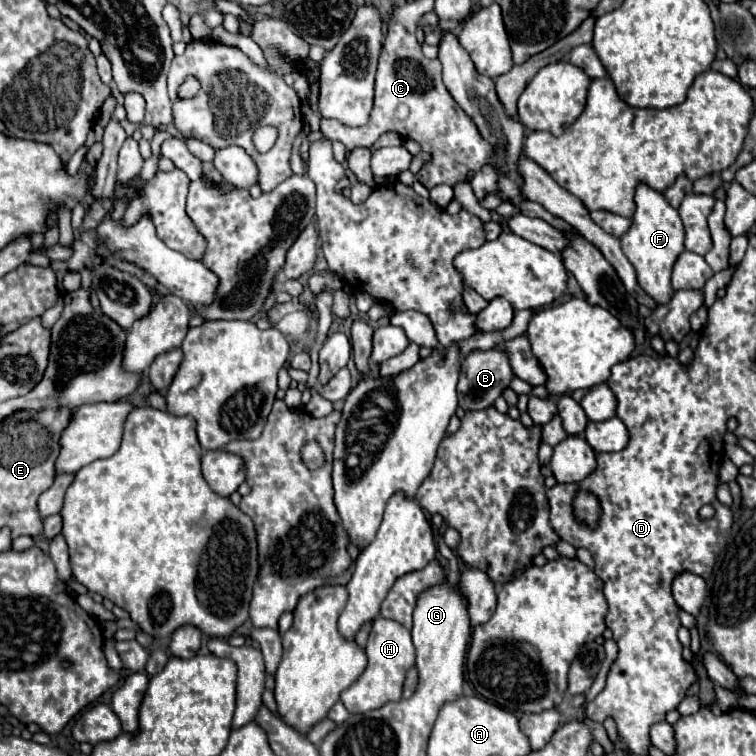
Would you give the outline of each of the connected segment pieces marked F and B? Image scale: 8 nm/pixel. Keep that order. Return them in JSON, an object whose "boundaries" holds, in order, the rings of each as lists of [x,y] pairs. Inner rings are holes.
{"boundaries":[[[[639,185],[635,193],[635,203],[637,211],[633,215],[633,225],[631,229],[621,237],[621,249],[635,267],[637,273],[637,283],[639,287],[655,299],[657,305],[665,305],[671,301],[671,295],[675,289],[671,287],[671,271],[675,259],[685,251],[683,241],[685,241],[685,231],[683,223],[679,219],[677,209],[673,209],[661,193],[651,189],[649,185]]],[[[495,347],[495,349],[487,349],[487,351],[471,351],[463,359],[461,377],[459,377],[459,385],[457,385],[461,409],[463,411],[481,411],[481,409],[493,407],[495,399],[501,397],[505,389],[509,389],[509,383],[513,377],[515,377],[515,373],[511,371],[507,351],[503,347]]]]}

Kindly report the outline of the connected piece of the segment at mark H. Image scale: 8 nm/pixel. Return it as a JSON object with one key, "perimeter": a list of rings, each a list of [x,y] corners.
{"perimeter":[[[377,617],[373,621],[373,629],[369,633],[365,651],[369,657],[367,669],[361,673],[361,677],[351,687],[347,687],[341,693],[341,701],[351,715],[379,709],[389,701],[399,701],[405,675],[415,665],[415,647],[411,643],[411,633],[401,623],[395,623],[393,619]]]}

